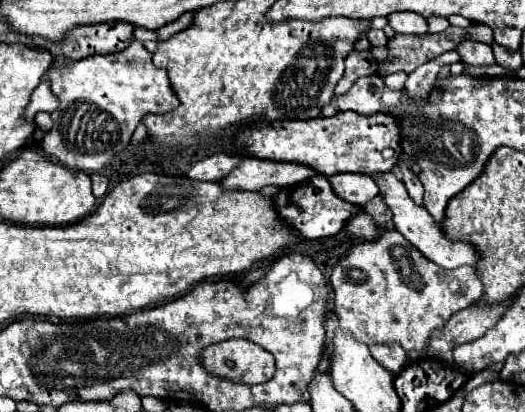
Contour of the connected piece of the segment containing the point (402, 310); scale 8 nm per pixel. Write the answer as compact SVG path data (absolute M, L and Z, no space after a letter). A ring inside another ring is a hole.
M397 230L385 232L381 238L373 242L363 242L351 248L351 252L339 260L339 264L331 272L331 286L335 290L335 314L339 318L339 328L349 330L357 342L367 344L369 348L375 344L399 344L407 352L427 352L429 338L435 330L441 330L447 320L467 308L467 304L473 304L483 296L483 284L479 276L475 274L475 268L471 266L459 266L455 270L445 270L427 260L409 240L405 240ZM399 246L403 248L403 254L409 254L411 262L411 274L401 276L397 266L397 254Z

